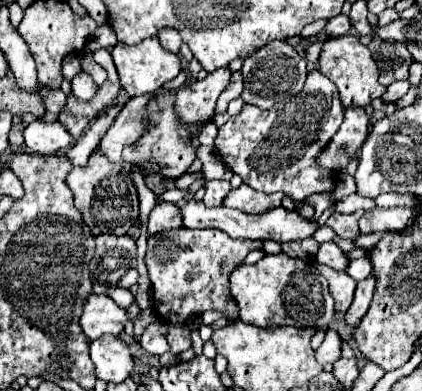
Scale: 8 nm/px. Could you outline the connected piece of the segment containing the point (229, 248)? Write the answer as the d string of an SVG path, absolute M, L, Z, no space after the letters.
M171 230L171 246L167 238L151 238L145 254L153 286L153 308L163 324L185 324L207 310L221 312L227 320L239 318L235 300L229 298L229 274L245 260L251 250L263 248L261 242L235 240L221 230Z

